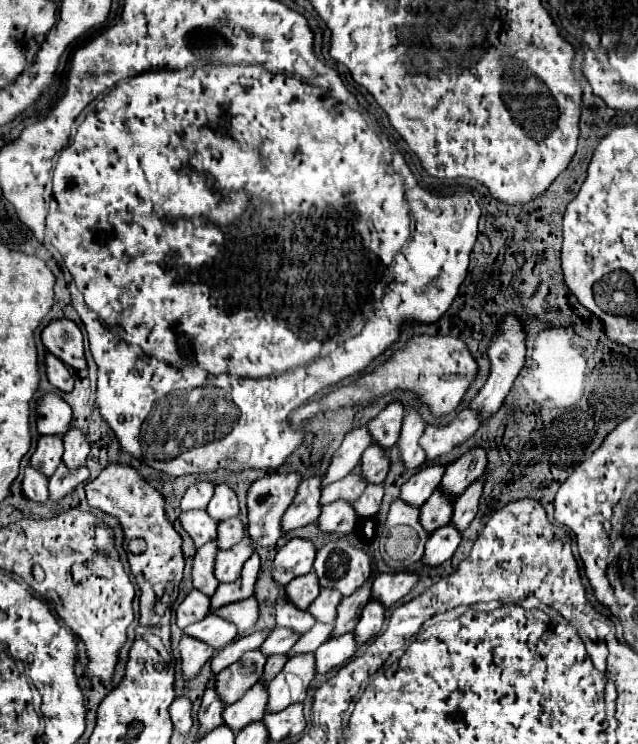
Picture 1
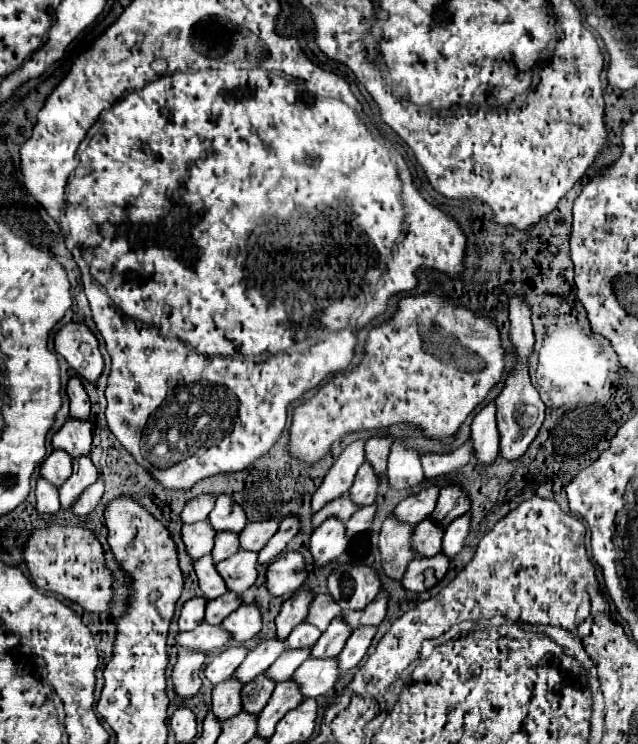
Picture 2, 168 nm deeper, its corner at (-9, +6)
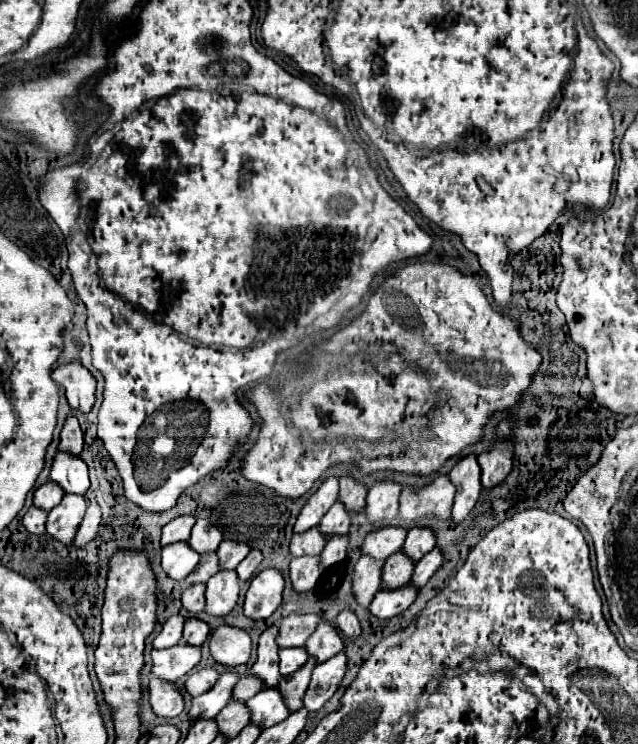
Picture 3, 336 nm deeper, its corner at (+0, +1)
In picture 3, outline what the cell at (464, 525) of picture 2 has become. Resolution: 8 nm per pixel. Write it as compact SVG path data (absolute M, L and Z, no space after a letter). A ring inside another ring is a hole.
M431 550L431 554L423 556L417 564L415 564L415 570L413 570L413 576L411 576L411 584L415 588L423 588L427 584L427 580L435 574L435 570L443 564L443 554L439 554L439 550Z

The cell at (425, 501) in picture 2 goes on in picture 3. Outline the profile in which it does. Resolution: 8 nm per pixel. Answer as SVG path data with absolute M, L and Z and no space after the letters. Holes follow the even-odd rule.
M393 526L371 532L371 534L367 534L367 538L361 546L361 552L371 556L373 560L387 560L391 554L401 550L405 534L407 534L407 530L393 528Z

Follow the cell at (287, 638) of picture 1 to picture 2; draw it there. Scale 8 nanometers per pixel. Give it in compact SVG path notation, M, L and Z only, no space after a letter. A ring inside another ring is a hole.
M278 637L262 639L260 645L248 653L248 657L246 657L244 663L240 665L240 669L236 669L234 675L236 675L240 681L250 683L256 675L264 673L286 649L288 649L286 639L278 639Z

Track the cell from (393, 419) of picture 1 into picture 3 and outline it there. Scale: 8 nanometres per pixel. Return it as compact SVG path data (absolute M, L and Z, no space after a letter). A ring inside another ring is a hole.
M349 476L339 478L339 502L347 508L349 514L363 510L365 496L367 496L367 486L355 482Z

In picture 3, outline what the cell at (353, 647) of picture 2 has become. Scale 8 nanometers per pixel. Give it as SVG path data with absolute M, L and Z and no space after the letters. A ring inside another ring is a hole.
M339 652L335 658L327 660L323 666L317 666L313 670L309 688L305 692L305 708L309 712L321 710L325 702L337 692L339 682L345 674L345 666L347 666L347 658L343 652Z

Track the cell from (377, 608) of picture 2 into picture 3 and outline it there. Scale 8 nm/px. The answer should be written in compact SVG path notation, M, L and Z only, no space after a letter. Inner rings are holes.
M319 622L315 632L305 642L305 650L311 658L315 658L315 664L323 664L343 650L343 638L337 628L327 626L327 622Z

